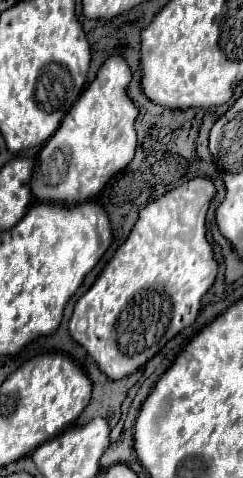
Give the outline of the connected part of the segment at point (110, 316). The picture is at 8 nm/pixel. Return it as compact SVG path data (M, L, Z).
M195 177L177 189L171 189L163 197L149 201L141 209L127 241L113 253L89 291L83 293L75 303L75 311L69 321L69 333L93 357L97 367L109 379L121 379L135 373L169 339L173 339L181 329L195 321L201 309L201 297L217 277L217 261L209 241L205 239L205 213L213 195L213 181L207 177Z

